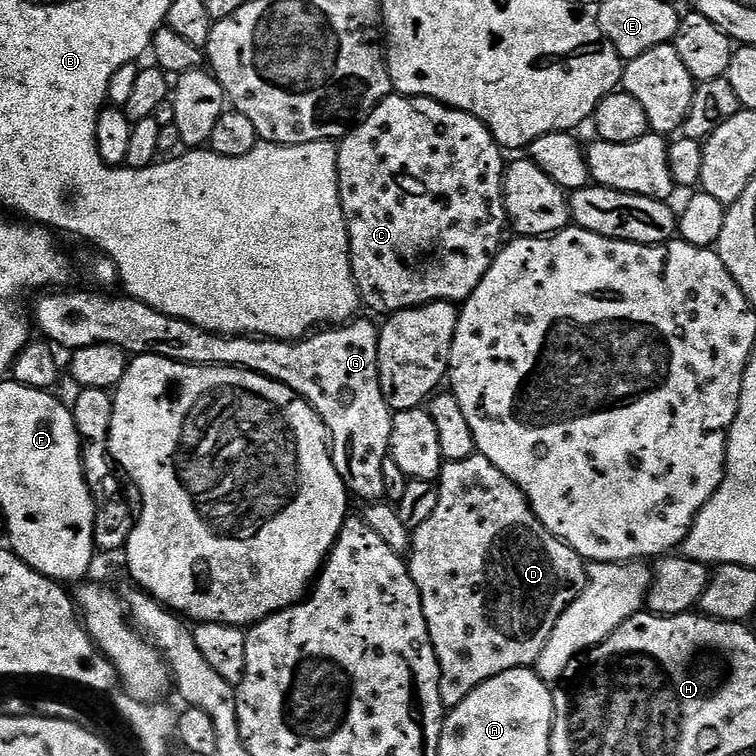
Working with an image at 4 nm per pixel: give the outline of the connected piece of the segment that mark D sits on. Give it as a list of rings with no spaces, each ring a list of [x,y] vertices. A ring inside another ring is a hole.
[[[477,454],[462,462],[445,463],[440,470],[438,487],[440,490],[438,510],[434,510],[433,517],[412,532],[412,547],[407,553],[406,563],[408,573],[414,578],[414,586],[418,586],[430,642],[434,646],[436,657],[440,663],[442,702],[445,709],[451,710],[457,708],[475,688],[482,686],[482,682],[486,682],[506,670],[535,665],[536,659],[540,657],[550,638],[550,634],[554,634],[554,626],[558,622],[558,618],[562,618],[562,614],[580,596],[581,590],[586,586],[588,569],[585,561],[581,560],[580,555],[569,544],[563,544],[557,536],[550,534],[550,530],[546,530],[546,526],[542,526],[542,522],[538,522],[534,510],[528,504],[527,498],[524,497],[524,491],[514,482],[510,482],[510,478],[506,478],[506,474],[502,474],[502,470],[498,470],[484,456]]]

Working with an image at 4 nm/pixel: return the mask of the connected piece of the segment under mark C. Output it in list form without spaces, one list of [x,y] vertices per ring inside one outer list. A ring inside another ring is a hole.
[[[389,94],[389,95],[388,95],[388,96],[387,96],[387,97],[386,97],[386,99],[385,99],[385,100],[384,100],[384,101],[383,101],[383,102],[382,102],[382,103],[380,103],[380,104],[379,104],[379,106],[377,106],[377,107],[376,107],[376,108],[375,108],[375,110],[374,110],[374,111],[372,111],[372,113],[371,113],[371,114],[369,114],[369,116],[368,116],[368,117],[367,117],[367,118],[365,118],[365,120],[363,120],[363,122],[361,122],[361,124],[360,124],[360,125],[359,125],[359,126],[358,126],[358,127],[356,127],[356,129],[355,129],[355,130],[353,130],[353,132],[351,132],[351,134],[350,134],[350,135],[349,135],[349,136],[346,136],[346,137],[344,137],[344,139],[343,139],[343,140],[341,140],[341,141],[339,141],[339,144],[338,144],[338,151],[337,151],[337,153],[336,153],[336,157],[337,157],[337,158],[338,158],[338,186],[339,186],[339,187],[340,187],[340,201],[341,201],[341,202],[342,202],[342,210],[343,210],[343,211],[344,211],[344,217],[345,217],[345,218],[346,218],[346,222],[347,222],[347,223],[348,223],[348,245],[349,245],[349,246],[350,246],[350,250],[351,250],[351,251],[352,251],[352,273],[353,273],[353,274],[354,274],[354,278],[355,278],[355,279],[356,279],[356,285],[357,285],[357,286],[358,286],[358,290],[359,290],[359,291],[360,291],[360,298],[361,298],[361,301],[362,301],[362,304],[363,304],[363,307],[364,307],[364,308],[365,308],[365,309],[367,309],[367,308],[373,308],[373,310],[374,310],[374,311],[376,311],[376,312],[384,312],[384,313],[383,313],[383,314],[391,314],[391,313],[393,313],[393,312],[401,312],[401,311],[402,311],[402,310],[406,310],[406,309],[407,309],[407,308],[417,308],[417,306],[419,306],[419,304],[433,304],[433,303],[434,303],[434,301],[435,301],[435,300],[447,300],[447,301],[449,301],[449,302],[463,302],[463,301],[465,301],[465,300],[467,300],[467,299],[468,299],[468,296],[469,296],[469,295],[470,295],[470,294],[471,294],[471,292],[473,292],[473,291],[474,291],[474,289],[475,289],[475,288],[476,288],[476,287],[477,287],[477,286],[478,286],[478,282],[482,282],[482,278],[483,278],[483,277],[484,277],[484,275],[485,275],[485,274],[486,274],[486,270],[490,270],[490,266],[491,266],[491,265],[492,265],[492,263],[493,263],[493,262],[494,262],[494,258],[495,258],[495,257],[496,257],[496,253],[497,253],[497,252],[499,252],[499,251],[500,251],[500,249],[501,249],[501,247],[502,247],[502,241],[503,241],[503,240],[504,240],[504,239],[505,239],[505,237],[504,237],[504,238],[503,238],[503,236],[504,236],[504,228],[505,228],[505,232],[506,232],[506,225],[507,225],[507,224],[508,224],[508,215],[507,215],[507,214],[506,214],[506,206],[505,206],[505,205],[504,205],[504,170],[505,170],[505,167],[506,167],[506,159],[505,159],[505,160],[504,160],[504,156],[503,156],[503,155],[504,155],[504,156],[505,156],[505,153],[504,153],[504,152],[503,152],[503,151],[502,151],[502,149],[501,149],[501,146],[500,146],[500,144],[499,144],[499,143],[498,143],[498,141],[497,141],[497,140],[495,140],[495,139],[494,139],[494,137],[493,137],[493,136],[492,136],[492,135],[491,135],[491,134],[490,134],[490,130],[489,130],[489,129],[488,129],[488,128],[487,128],[487,127],[486,127],[486,126],[485,126],[485,124],[484,124],[484,123],[482,123],[482,121],[481,121],[481,120],[479,120],[479,119],[478,119],[478,118],[474,118],[474,117],[473,117],[473,116],[471,116],[471,115],[470,115],[470,114],[466,114],[466,113],[465,113],[465,112],[459,112],[459,110],[457,110],[457,108],[448,108],[448,107],[447,107],[447,106],[446,106],[446,105],[445,105],[445,104],[439,104],[439,102],[437,102],[437,101],[436,101],[436,100],[431,100],[431,99],[430,99],[430,98],[426,98],[426,97],[425,97],[425,96],[402,96],[402,95],[399,95],[399,94]]]

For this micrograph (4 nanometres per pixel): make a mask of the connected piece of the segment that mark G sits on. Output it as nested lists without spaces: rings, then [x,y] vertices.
[[[48,290],[39,297],[40,300],[36,304],[36,320],[34,316],[34,324],[40,327],[40,332],[45,341],[51,342],[57,349],[68,348],[67,350],[75,350],[82,346],[98,346],[99,344],[109,344],[110,346],[118,346],[122,351],[132,356],[161,356],[162,358],[170,358],[174,362],[182,362],[183,364],[201,364],[207,368],[213,366],[223,366],[226,368],[245,368],[248,372],[257,372],[263,376],[268,376],[272,380],[282,382],[290,390],[294,390],[299,396],[303,396],[311,408],[322,418],[322,422],[328,427],[328,438],[332,449],[332,461],[334,462],[334,470],[338,470],[338,474],[342,478],[342,482],[348,487],[349,493],[353,497],[356,496],[360,500],[364,500],[365,505],[379,504],[386,497],[386,474],[384,473],[384,463],[390,458],[390,430],[392,429],[393,411],[388,407],[386,398],[382,394],[382,386],[380,385],[380,371],[378,370],[378,342],[380,341],[380,329],[374,323],[368,320],[353,319],[351,322],[343,326],[332,326],[327,330],[317,331],[315,334],[309,334],[302,340],[269,340],[267,338],[257,338],[255,336],[217,336],[213,333],[202,330],[198,326],[194,326],[185,320],[179,320],[173,316],[162,314],[158,310],[154,310],[150,306],[146,306],[141,300],[133,300],[127,294],[120,294],[115,300],[112,296],[103,296],[103,291],[98,292],[64,292],[68,290]]]

